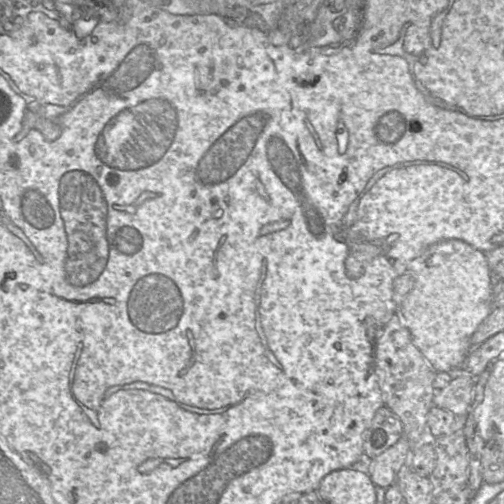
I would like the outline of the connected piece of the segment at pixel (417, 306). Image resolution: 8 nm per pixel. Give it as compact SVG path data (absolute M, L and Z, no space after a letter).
M447 239L427 247L407 266L414 278L409 293L399 302L398 312L409 330L413 344L436 372L458 373L472 350L471 337L493 308L491 271L482 250L459 240Z

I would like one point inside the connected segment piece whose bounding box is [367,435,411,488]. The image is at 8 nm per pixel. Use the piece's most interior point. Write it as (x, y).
(383, 469)

